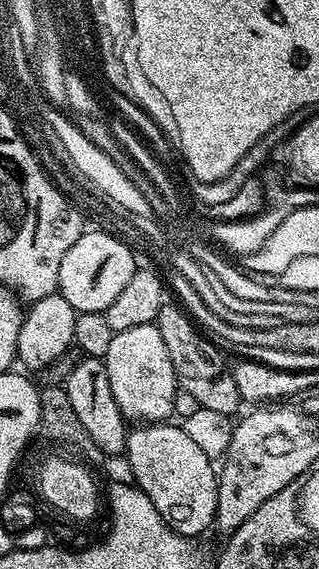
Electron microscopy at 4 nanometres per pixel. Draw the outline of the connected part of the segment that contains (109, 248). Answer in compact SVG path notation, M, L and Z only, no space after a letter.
M102 229L88 230L65 253L61 261L61 273L59 274L58 294L73 305L76 313L80 311L106 312L113 301L117 301L125 285L129 285L129 279L137 269L136 252L125 246L119 239L114 239Z

